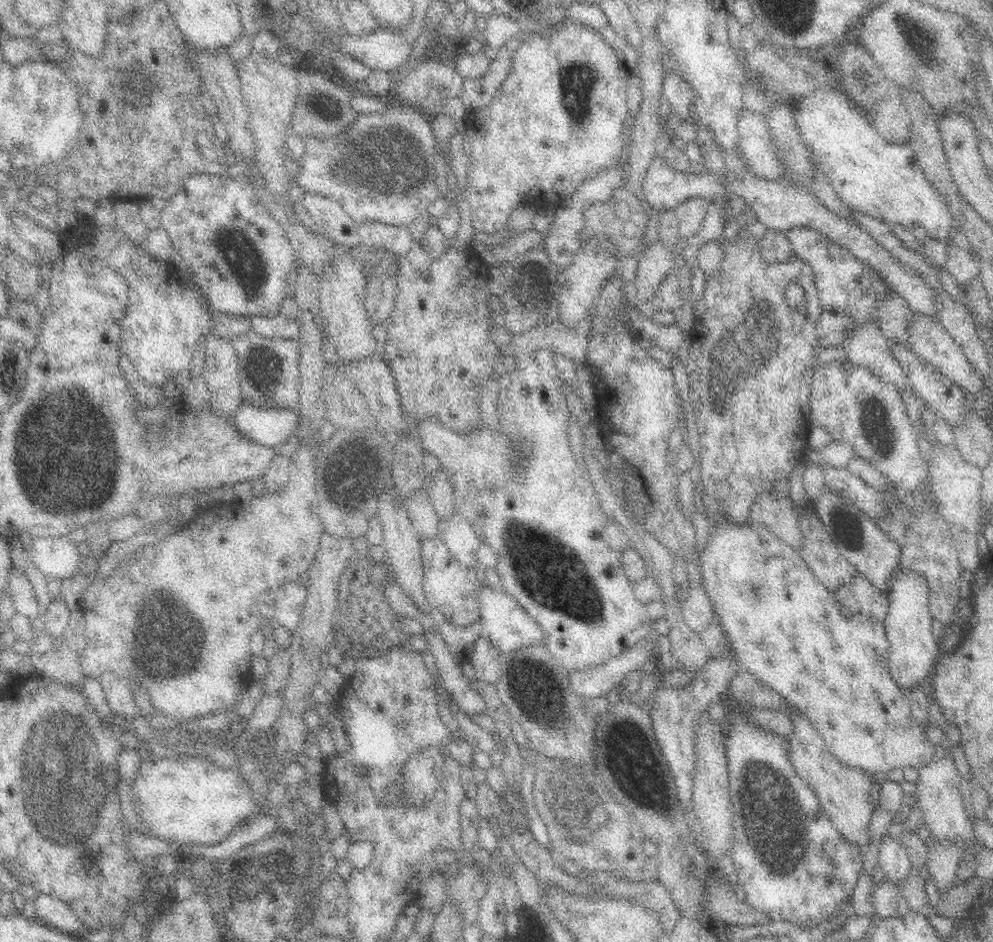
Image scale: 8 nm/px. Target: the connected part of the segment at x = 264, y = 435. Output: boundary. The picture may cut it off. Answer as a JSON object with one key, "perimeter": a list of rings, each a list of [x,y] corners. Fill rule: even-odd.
{"perimeter":[[[246,403],[238,404],[234,416],[229,416],[231,426],[240,438],[264,446],[278,446],[290,438],[296,428],[296,416],[290,410],[270,410]]]}

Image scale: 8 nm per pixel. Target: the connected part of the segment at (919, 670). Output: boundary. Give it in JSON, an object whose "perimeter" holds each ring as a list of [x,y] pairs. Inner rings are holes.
{"perimeter":[[[895,569],[886,597],[888,611],[883,631],[888,643],[888,668],[900,690],[907,695],[914,685],[926,686],[938,660],[940,642],[932,635],[934,622],[930,611],[930,589],[924,573],[912,569]]]}

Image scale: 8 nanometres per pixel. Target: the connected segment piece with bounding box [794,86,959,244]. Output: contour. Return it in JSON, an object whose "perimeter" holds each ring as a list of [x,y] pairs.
{"perimeter":[[[818,86],[804,98],[800,98],[794,106],[794,118],[798,126],[798,134],[802,146],[809,154],[813,166],[821,172],[822,176],[832,185],[836,196],[862,216],[886,222],[888,225],[902,224],[911,230],[912,226],[921,224],[930,237],[942,239],[944,244],[950,242],[951,235],[959,231],[955,220],[950,216],[946,205],[940,195],[929,187],[924,178],[912,150],[908,146],[890,146],[876,134],[876,130],[866,122],[864,116],[854,112],[846,102],[844,96],[838,94],[834,88]]]}

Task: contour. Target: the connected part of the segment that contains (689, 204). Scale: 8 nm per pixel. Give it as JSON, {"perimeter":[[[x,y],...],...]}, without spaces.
{"perimeter":[[[692,198],[682,202],[677,207],[674,207],[671,212],[678,220],[679,242],[683,243],[690,236],[698,234],[706,212],[708,212],[709,202],[702,198]]]}

